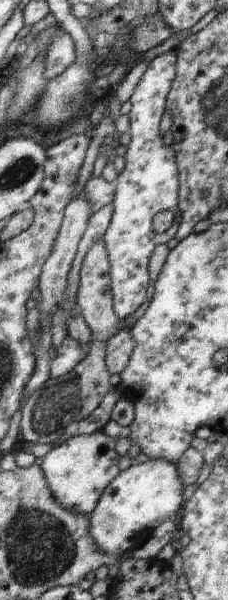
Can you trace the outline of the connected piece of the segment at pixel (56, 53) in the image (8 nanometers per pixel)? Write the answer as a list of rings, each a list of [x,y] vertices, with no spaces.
[[[68,33],[58,35],[48,51],[48,61],[46,61],[46,77],[48,81],[54,81],[56,77],[64,75],[76,61],[76,45],[74,39]]]

